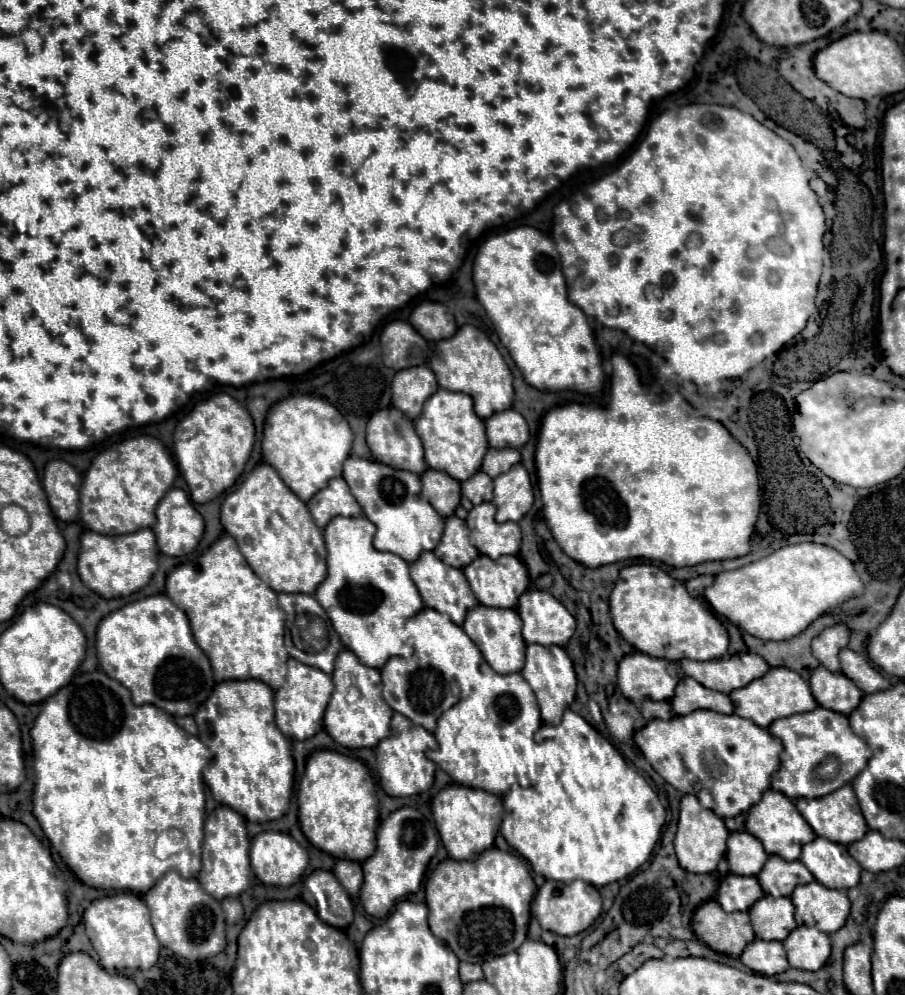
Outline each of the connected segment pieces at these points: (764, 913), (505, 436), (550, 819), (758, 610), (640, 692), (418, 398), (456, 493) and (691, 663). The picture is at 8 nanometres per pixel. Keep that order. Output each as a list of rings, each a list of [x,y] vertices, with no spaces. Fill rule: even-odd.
[[[764,896],[748,910],[756,938],[760,940],[784,940],[794,928],[794,904],[790,898]]]
[[[508,408],[486,420],[486,436],[492,448],[520,448],[526,444],[530,432],[524,416]]]
[[[572,710],[564,712],[558,726],[542,724],[534,742],[538,782],[530,788],[514,784],[500,796],[504,808],[500,833],[506,842],[530,862],[536,874],[566,884],[578,878],[594,886],[606,886],[638,870],[650,858],[664,826],[664,806],[644,776],[626,764],[623,755]]]
[[[804,542],[784,546],[748,566],[716,574],[714,584],[704,590],[704,598],[740,630],[762,640],[788,640],[828,608],[846,602],[862,590],[864,586],[848,558],[834,548]]]
[[[632,652],[618,664],[618,686],[632,702],[640,702],[646,696],[652,700],[670,700],[678,684],[676,666],[670,664],[670,668],[668,674],[666,660],[644,652]]]
[[[428,366],[406,368],[404,372],[396,372],[392,380],[392,406],[414,420],[420,416],[424,400],[436,390],[436,376]]]
[[[428,468],[422,480],[422,496],[436,508],[440,516],[452,516],[460,504],[460,482],[442,470]]]
[[[740,652],[728,658],[696,662],[696,660],[680,660],[680,668],[686,676],[694,678],[702,686],[710,690],[718,690],[730,694],[736,688],[746,686],[748,682],[764,676],[768,672],[768,664],[752,652]]]

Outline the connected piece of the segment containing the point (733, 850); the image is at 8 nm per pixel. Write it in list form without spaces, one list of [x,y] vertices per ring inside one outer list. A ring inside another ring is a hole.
[[[746,830],[732,832],[728,838],[728,852],[726,852],[730,872],[740,876],[756,876],[768,858],[760,840],[756,840]]]

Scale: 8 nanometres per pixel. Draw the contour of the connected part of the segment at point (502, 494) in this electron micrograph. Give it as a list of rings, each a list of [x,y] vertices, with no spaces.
[[[514,464],[508,472],[494,478],[494,506],[498,508],[498,522],[518,522],[534,502],[532,484],[526,468],[522,464]]]

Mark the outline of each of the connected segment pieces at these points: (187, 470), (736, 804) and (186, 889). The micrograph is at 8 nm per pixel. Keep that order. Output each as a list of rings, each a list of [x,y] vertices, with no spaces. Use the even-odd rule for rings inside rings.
[[[218,392],[198,402],[174,430],[174,454],[194,502],[204,504],[234,486],[254,446],[254,424],[248,410],[232,396]]]
[[[694,710],[686,716],[676,716],[670,720],[650,720],[644,728],[636,730],[634,742],[642,750],[646,762],[668,784],[682,794],[696,794],[700,804],[714,810],[720,818],[748,812],[748,808],[760,800],[762,792],[770,788],[770,776],[780,768],[778,756],[782,752],[780,738],[770,736],[768,730],[756,726],[752,720],[736,714],[718,714],[712,710]]]
[[[170,870],[142,898],[150,908],[156,938],[174,954],[198,960],[210,958],[226,946],[226,924],[220,902],[212,900],[212,896],[200,888],[200,882],[196,878],[182,878],[180,872]]]

